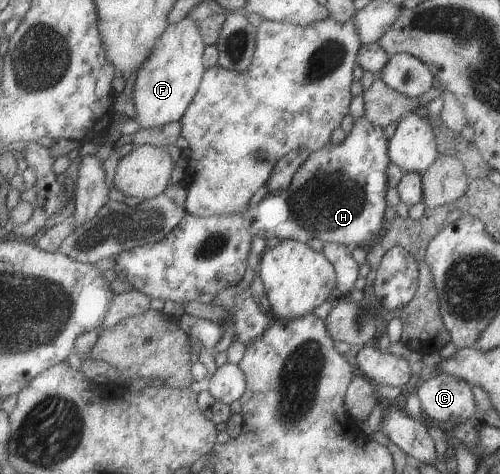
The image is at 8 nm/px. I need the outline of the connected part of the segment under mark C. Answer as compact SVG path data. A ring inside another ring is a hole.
M444 373L426 381L415 381L414 390L424 416L435 421L450 421L453 426L476 416L470 386Z

